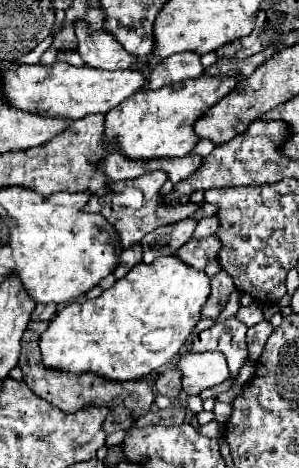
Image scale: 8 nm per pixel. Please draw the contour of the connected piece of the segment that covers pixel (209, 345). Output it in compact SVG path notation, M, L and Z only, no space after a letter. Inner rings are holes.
M230 317L224 323L216 323L210 329L198 333L192 337L192 351L202 353L202 351L220 351L224 353L232 381L236 383L240 367L248 359L248 349L246 349L246 331L248 327L240 323L236 317Z

